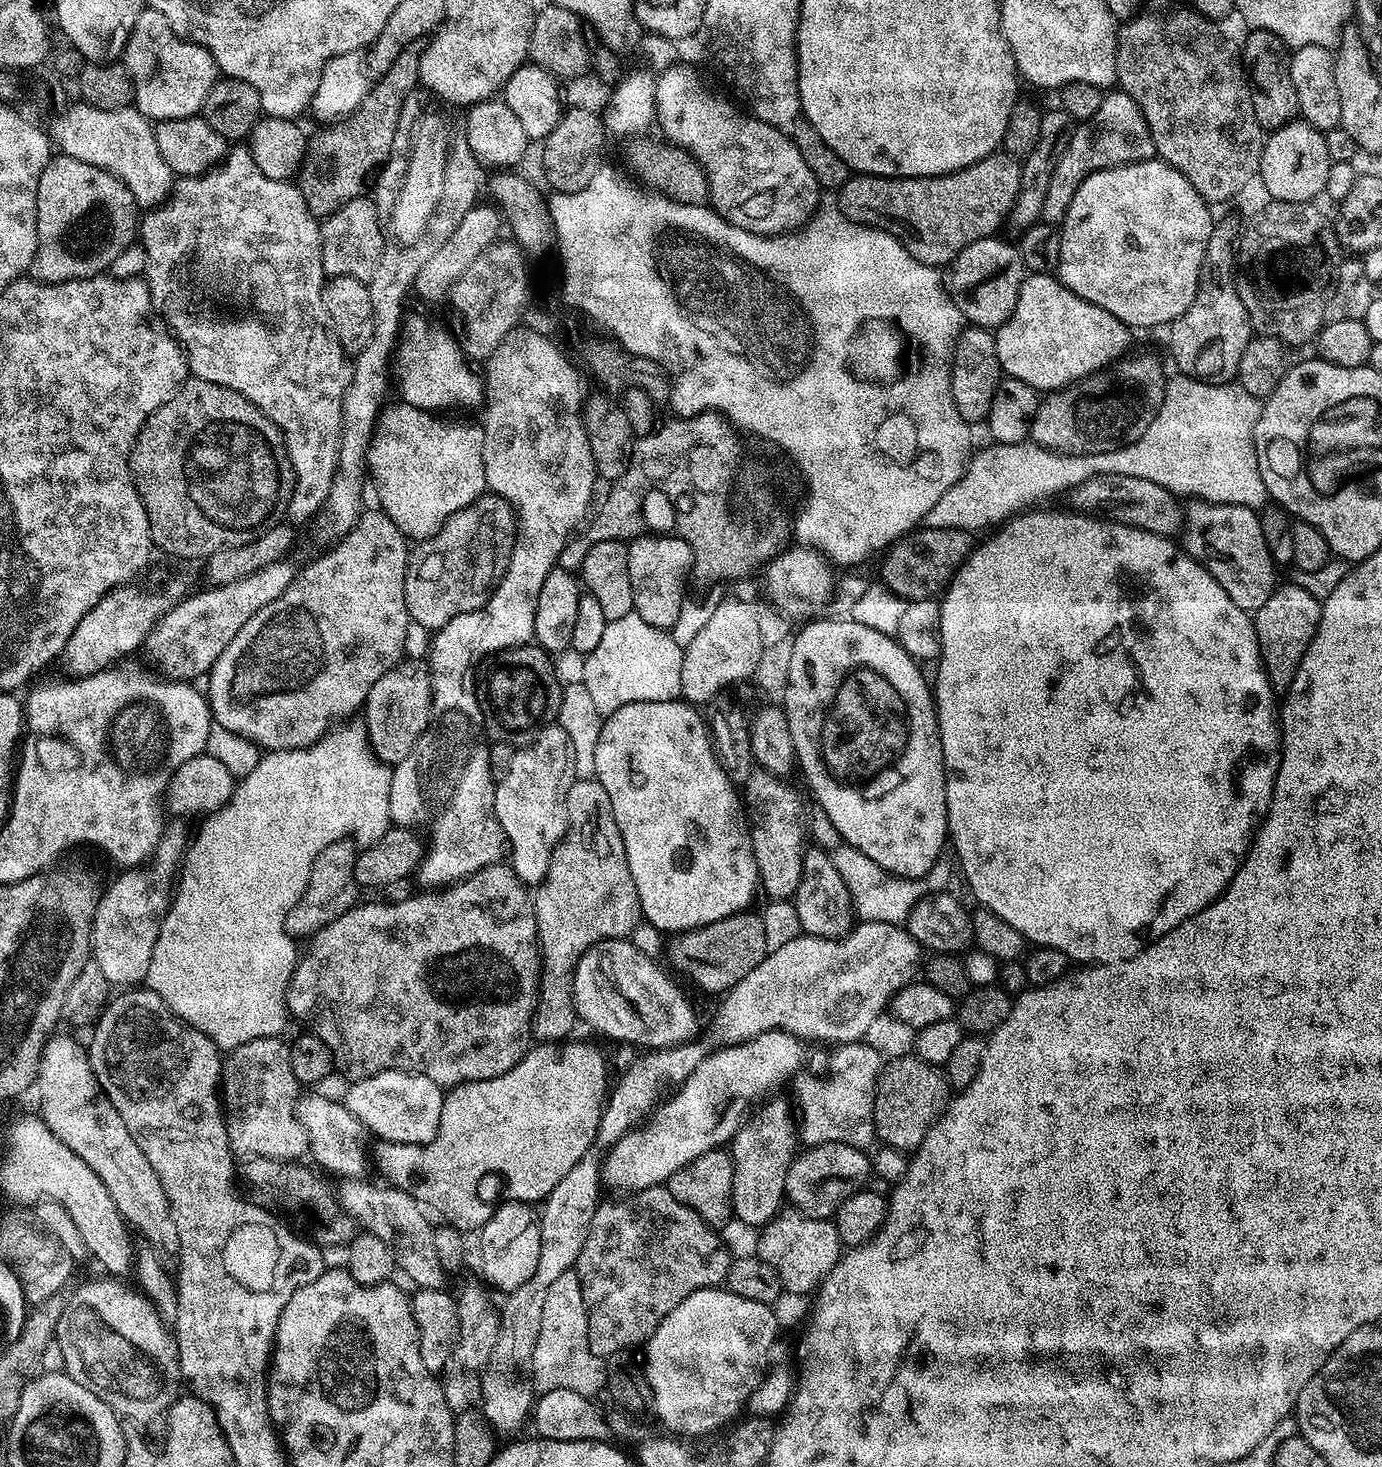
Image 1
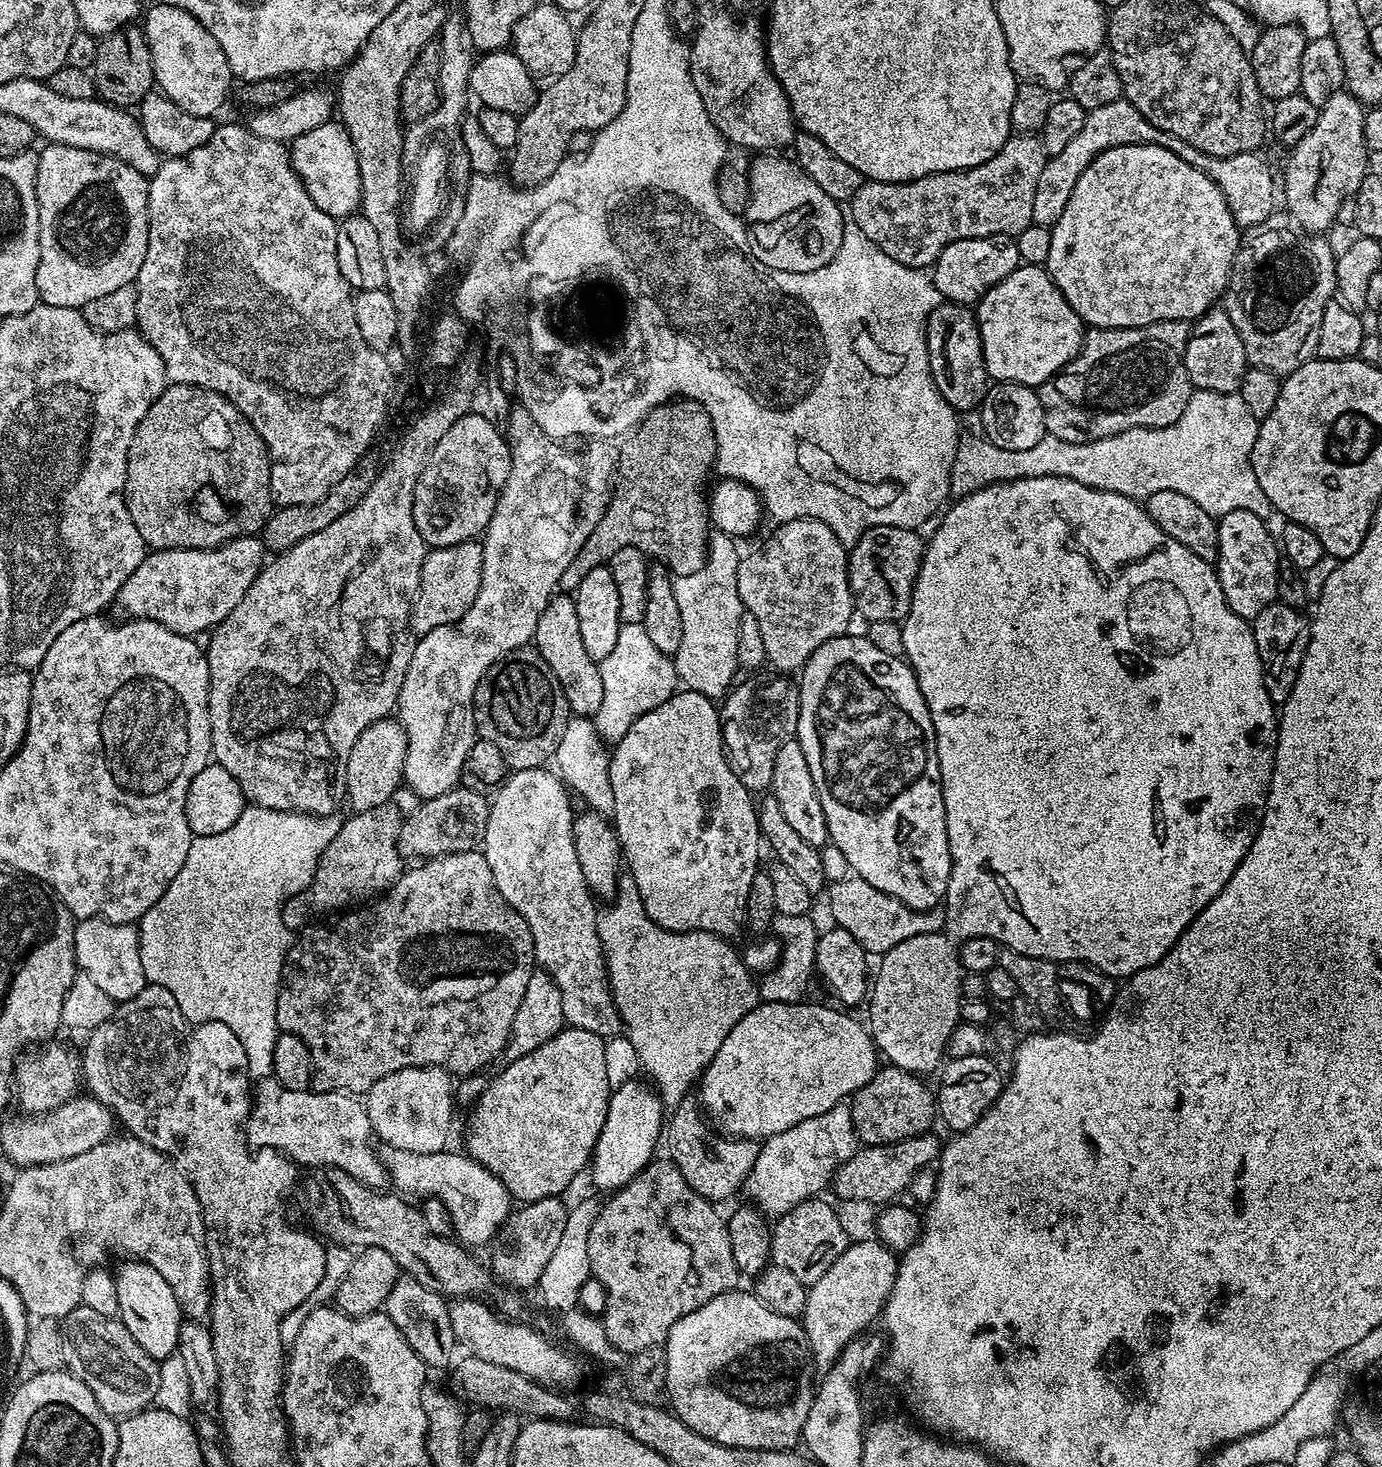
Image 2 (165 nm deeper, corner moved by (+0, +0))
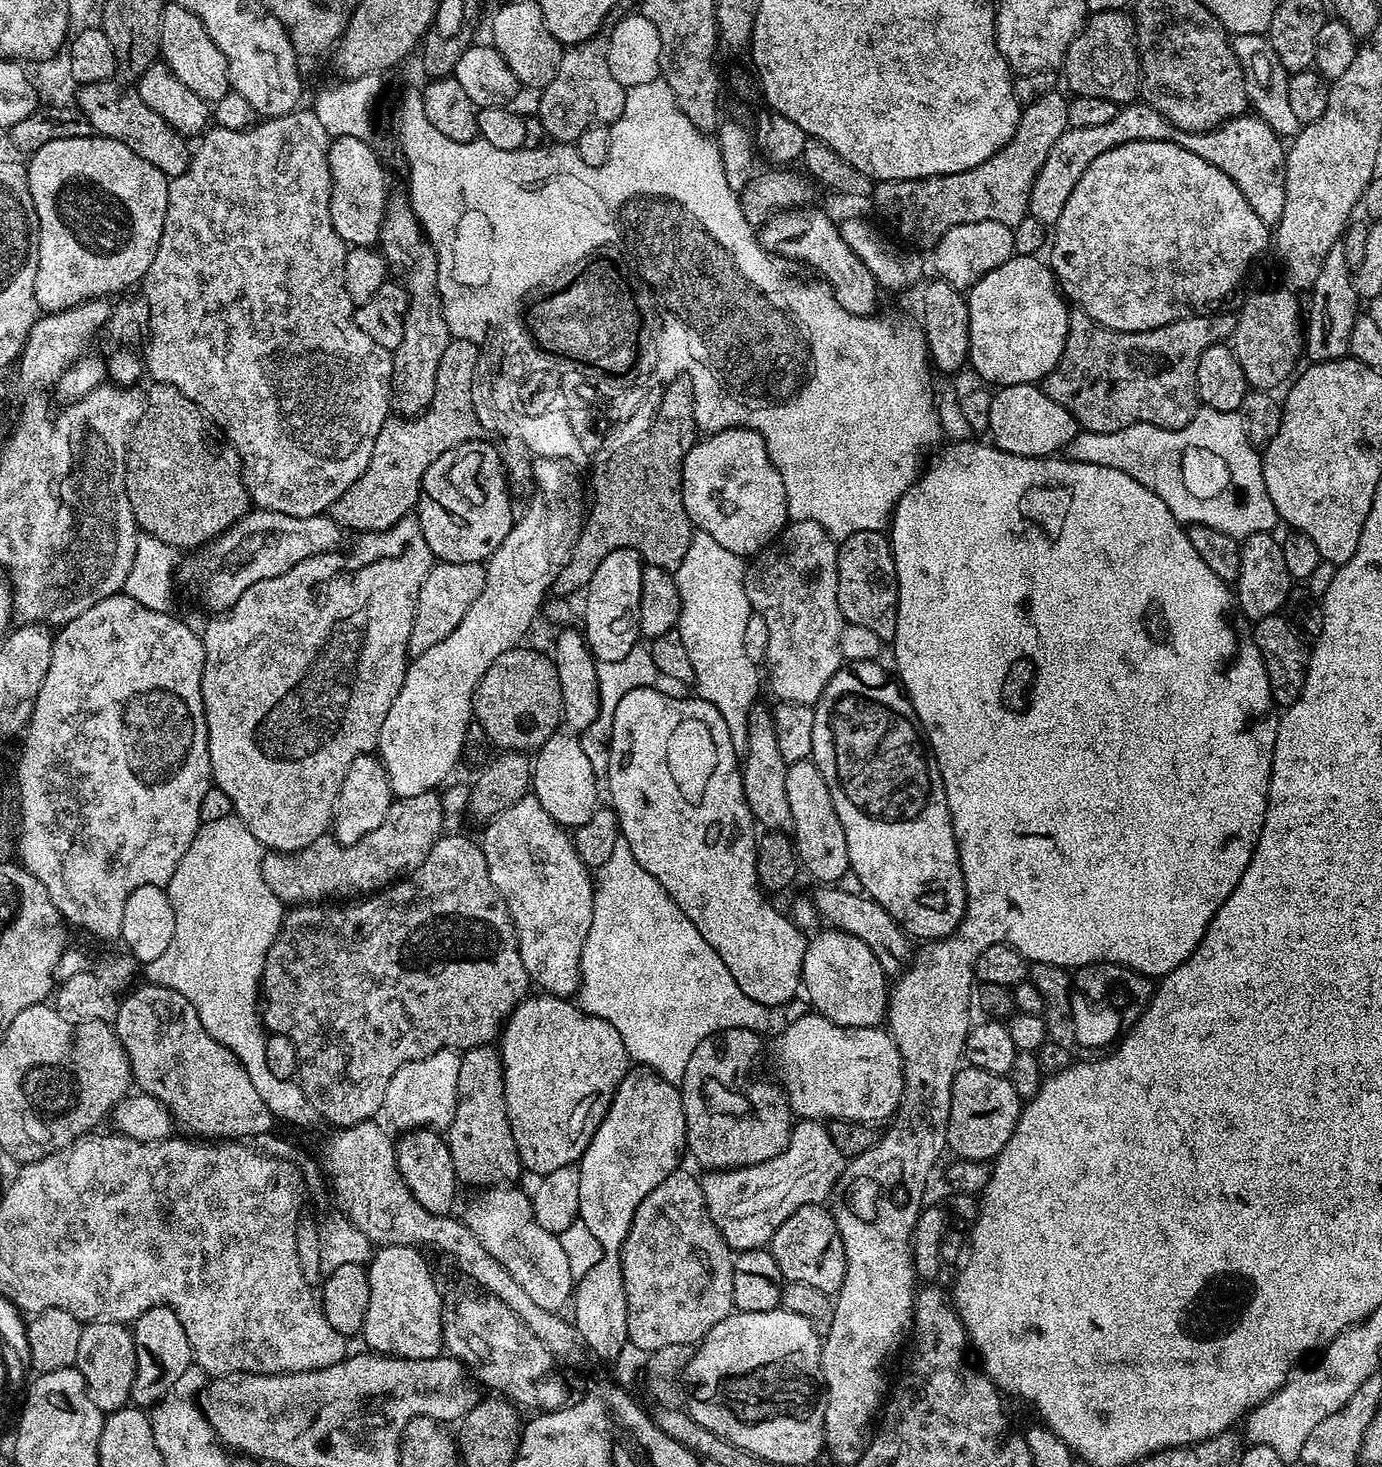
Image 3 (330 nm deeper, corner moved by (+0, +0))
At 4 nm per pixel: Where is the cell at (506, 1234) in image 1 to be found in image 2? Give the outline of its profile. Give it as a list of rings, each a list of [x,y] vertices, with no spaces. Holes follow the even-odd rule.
[[[551,1196],[539,1199],[537,1203],[527,1204],[521,1207],[521,1211],[515,1211],[505,1225],[505,1233],[508,1232],[508,1240],[512,1250],[500,1252],[493,1264],[490,1264],[493,1275],[507,1287],[516,1290],[532,1289],[539,1283],[542,1272],[551,1257],[554,1255],[561,1237],[564,1234],[569,1209],[564,1206],[565,1201],[561,1197]]]

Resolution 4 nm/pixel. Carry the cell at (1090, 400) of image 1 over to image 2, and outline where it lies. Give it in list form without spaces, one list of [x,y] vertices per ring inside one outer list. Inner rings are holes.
[[[1163,320],[1141,328],[1089,327],[1080,353],[1068,363],[1067,370],[1039,385],[1047,435],[1062,438],[1062,442],[1081,444],[1110,438],[1131,428],[1165,428],[1178,422],[1194,391],[1184,365],[1186,342],[1191,333],[1187,320]]]

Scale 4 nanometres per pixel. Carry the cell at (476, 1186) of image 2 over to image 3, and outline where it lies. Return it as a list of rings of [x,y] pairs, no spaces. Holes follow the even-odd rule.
[[[493,1186],[477,1191],[476,1197],[469,1202],[468,1209],[462,1213],[462,1219],[474,1234],[474,1238],[478,1238],[478,1242],[482,1242],[482,1246],[486,1246],[486,1250],[490,1250],[490,1254],[494,1254],[494,1258],[498,1258],[498,1262],[502,1262],[502,1266],[510,1270],[518,1286],[526,1290],[526,1295],[530,1299],[538,1306],[542,1306],[542,1310],[563,1313],[563,1308],[567,1309],[573,1299],[574,1269],[565,1251],[562,1250],[559,1235],[551,1233],[550,1230],[544,1230],[538,1224],[532,1209],[531,1195],[516,1187],[520,1186]]]

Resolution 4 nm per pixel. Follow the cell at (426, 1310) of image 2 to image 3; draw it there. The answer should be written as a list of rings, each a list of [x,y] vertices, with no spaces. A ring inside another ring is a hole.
[[[410,1244],[377,1247],[366,1267],[370,1278],[370,1306],[362,1340],[377,1354],[402,1358],[434,1358],[445,1351],[442,1334],[444,1296],[432,1277],[425,1253]]]

